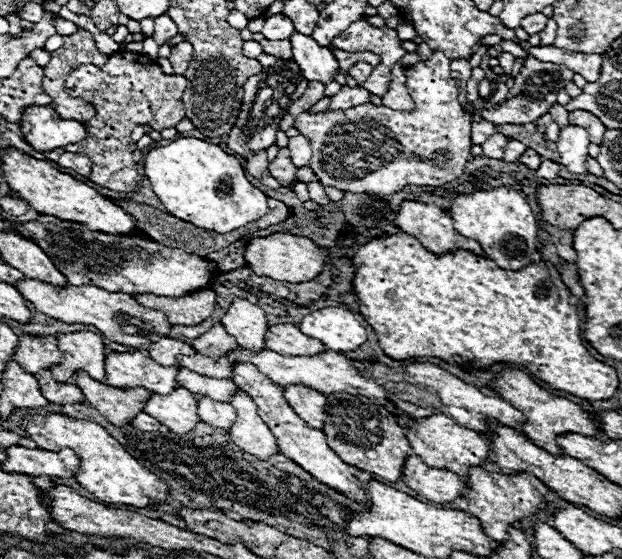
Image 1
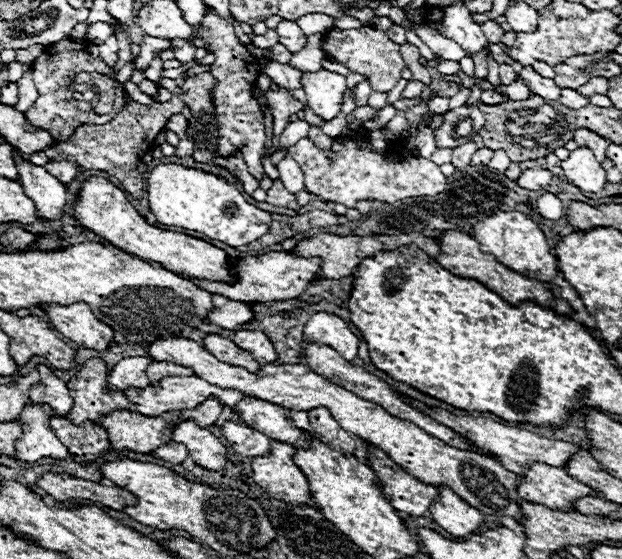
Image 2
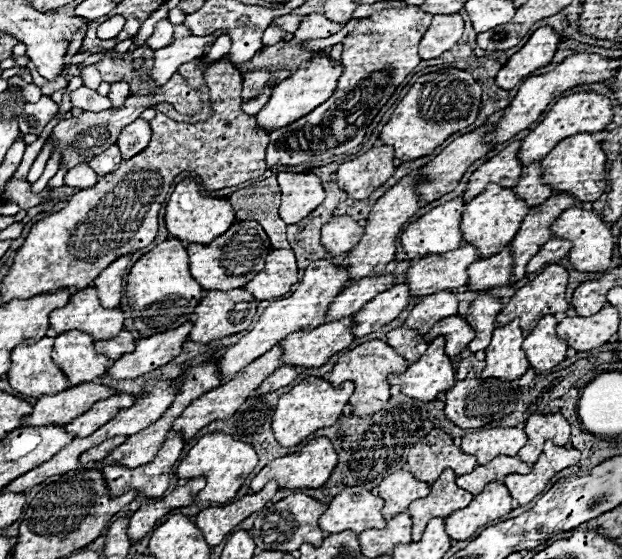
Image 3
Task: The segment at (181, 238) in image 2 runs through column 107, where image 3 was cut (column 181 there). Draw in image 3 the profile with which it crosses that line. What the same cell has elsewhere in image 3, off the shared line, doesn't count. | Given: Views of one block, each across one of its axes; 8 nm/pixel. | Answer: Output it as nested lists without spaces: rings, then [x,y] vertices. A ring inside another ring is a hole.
[[[184,178],[176,184],[168,204],[166,204],[166,228],[170,236],[182,240],[182,242],[196,242],[196,244],[210,244],[214,238],[222,236],[230,224],[234,224],[236,214],[228,198],[212,198],[202,192],[202,188],[190,180]]]

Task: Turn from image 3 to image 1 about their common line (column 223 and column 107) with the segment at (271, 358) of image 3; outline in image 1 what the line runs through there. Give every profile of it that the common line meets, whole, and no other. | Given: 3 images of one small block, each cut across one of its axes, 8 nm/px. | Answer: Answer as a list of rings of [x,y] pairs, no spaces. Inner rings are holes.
[[[84,372],[74,374],[74,384],[84,392],[86,400],[112,424],[118,424],[124,428],[132,422],[132,418],[144,410],[144,404],[148,402],[150,392],[144,388],[134,390],[120,390],[112,388],[108,384],[102,384]]]

